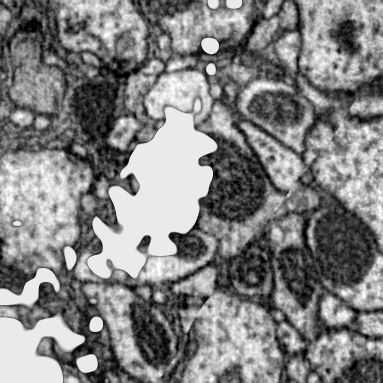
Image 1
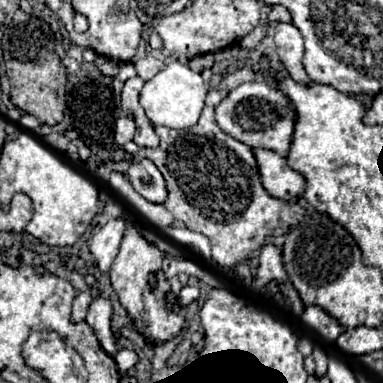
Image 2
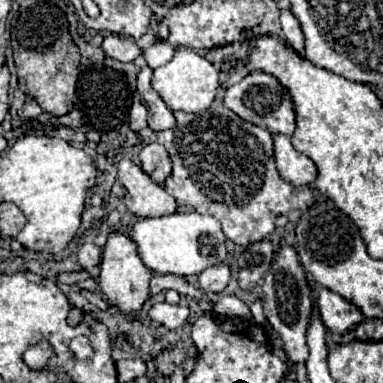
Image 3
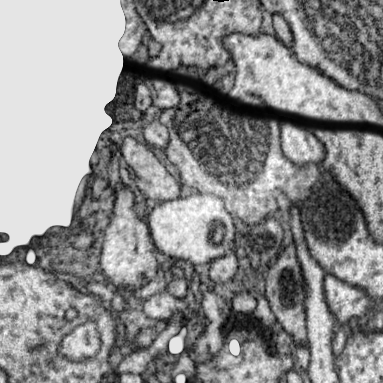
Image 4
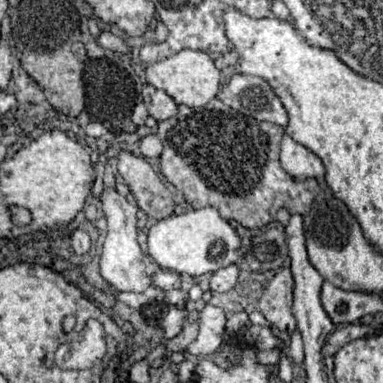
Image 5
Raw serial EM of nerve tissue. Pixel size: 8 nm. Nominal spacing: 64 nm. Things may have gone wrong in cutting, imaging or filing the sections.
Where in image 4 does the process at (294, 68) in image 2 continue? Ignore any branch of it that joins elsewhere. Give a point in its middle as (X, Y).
(281, 27)

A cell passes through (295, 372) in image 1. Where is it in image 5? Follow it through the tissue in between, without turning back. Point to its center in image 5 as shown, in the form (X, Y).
(276, 304)

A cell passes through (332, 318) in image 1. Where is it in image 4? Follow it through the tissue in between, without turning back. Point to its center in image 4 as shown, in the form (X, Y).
(347, 303)

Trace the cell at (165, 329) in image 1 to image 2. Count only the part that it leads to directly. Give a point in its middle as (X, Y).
(137, 269)

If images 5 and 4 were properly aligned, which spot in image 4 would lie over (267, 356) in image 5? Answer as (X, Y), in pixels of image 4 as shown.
(273, 355)

